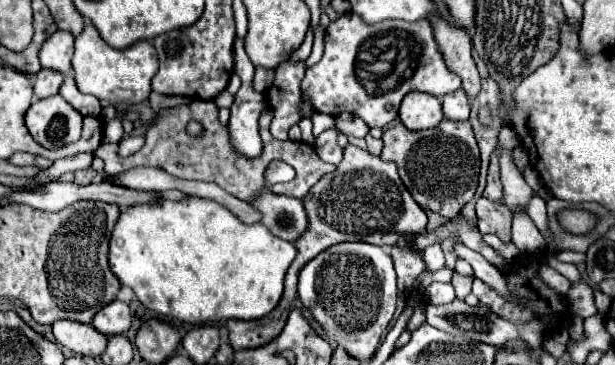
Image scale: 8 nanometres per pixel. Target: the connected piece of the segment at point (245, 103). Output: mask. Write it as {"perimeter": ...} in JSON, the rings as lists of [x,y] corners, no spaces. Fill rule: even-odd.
{"perimeter":[[[235,40],[235,72],[241,76],[241,88],[235,94],[235,102],[231,106],[231,118],[229,118],[229,132],[231,132],[231,144],[237,152],[255,158],[261,154],[261,138],[257,130],[259,114],[265,110],[265,94],[259,94],[253,90],[253,72],[255,66],[245,54],[243,42]]]}

